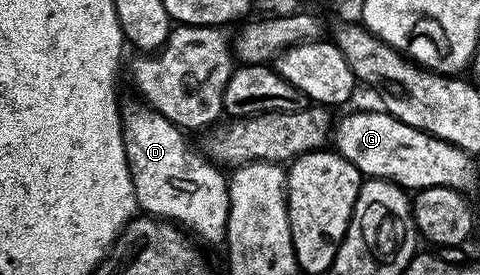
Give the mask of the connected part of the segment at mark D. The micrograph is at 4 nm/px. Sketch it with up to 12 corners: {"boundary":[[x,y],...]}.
{"boundary":[[145,103],[122,109],[139,210],[221,242],[227,174]]}

